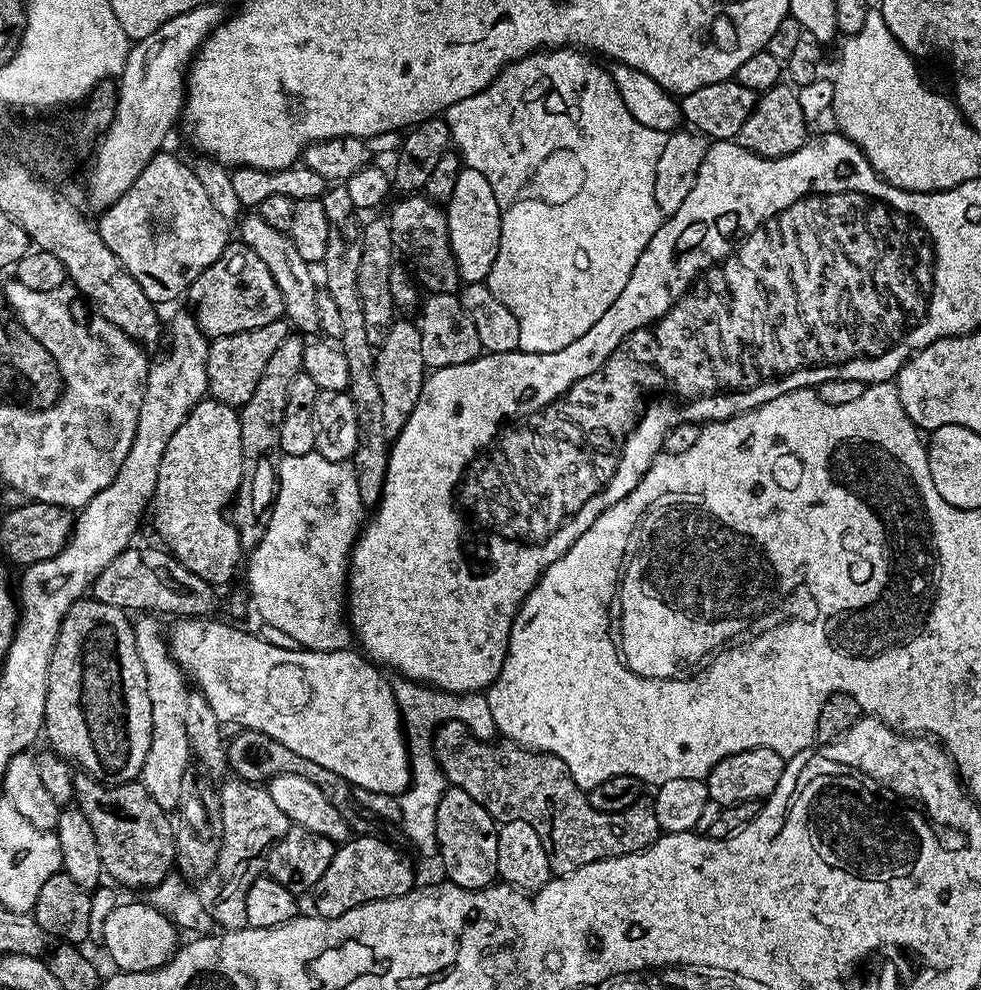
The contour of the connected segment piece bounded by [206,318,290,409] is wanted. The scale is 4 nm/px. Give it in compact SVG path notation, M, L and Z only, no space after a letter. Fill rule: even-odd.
M281 318L266 322L266 326L258 326L249 332L215 337L208 345L206 358L208 392L211 399L220 400L235 409L250 402L250 394L254 394L258 378L262 378L266 370L266 362L270 362L274 350L278 350L278 346L282 346L289 339L288 328L290 329L289 321Z

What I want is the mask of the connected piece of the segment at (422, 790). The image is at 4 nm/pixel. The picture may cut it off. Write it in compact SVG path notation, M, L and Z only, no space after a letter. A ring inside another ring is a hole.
M399 674L395 675L390 683L396 705L400 710L401 721L408 731L409 765L412 770L412 780L408 789L398 798L402 806L400 827L420 855L435 859L439 855L437 846L438 802L441 801L448 783L432 749L434 733L441 724L447 721L460 721L478 739L491 741L497 735L496 719L483 693L469 692L465 696L457 696L455 693L443 692L431 685L409 680Z

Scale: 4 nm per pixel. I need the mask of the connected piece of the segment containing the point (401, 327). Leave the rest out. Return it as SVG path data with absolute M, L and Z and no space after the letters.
M404 318L397 319L386 334L386 338L378 345L376 377L378 390L382 393L382 426L386 426L389 437L395 438L406 426L422 394L422 386L426 379L426 369L422 358L422 338L419 327L413 321L411 324Z

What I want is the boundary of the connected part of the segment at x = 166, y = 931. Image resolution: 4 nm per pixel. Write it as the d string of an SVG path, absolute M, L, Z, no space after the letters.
M120 902L106 918L102 946L121 972L155 972L167 964L177 951L176 935L178 935L176 925L151 904Z

